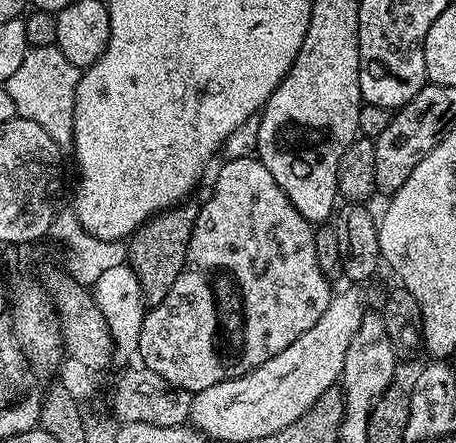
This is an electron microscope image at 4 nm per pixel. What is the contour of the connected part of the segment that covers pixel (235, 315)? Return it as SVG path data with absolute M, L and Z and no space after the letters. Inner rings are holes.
M256 157L230 158L225 164L226 166L217 174L217 183L214 184L209 199L205 203L203 201L200 203L185 263L175 284L171 284L167 296L163 296L161 303L146 313L143 328L139 332L137 354L139 359L141 358L140 365L144 369L155 372L155 376L163 376L163 380L167 380L167 384L171 384L177 390L196 392L203 388L211 388L211 384L219 384L232 378L242 378L247 372L259 368L259 364L271 360L271 356L279 356L279 352L283 352L287 344L291 344L299 335L307 332L307 328L315 328L315 324L329 307L331 282L323 276L319 268L319 260L315 257L314 227L294 208L291 200L287 200L279 184L275 184L275 178L271 176L271 172L267 172L267 168Z

